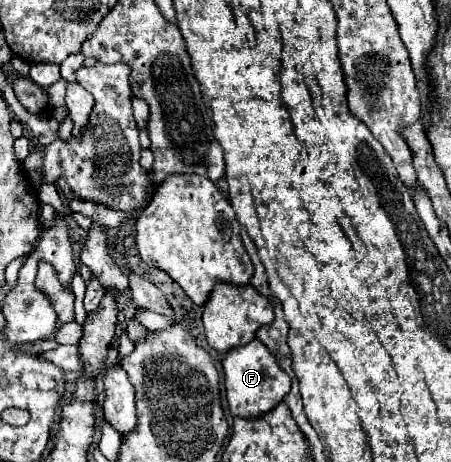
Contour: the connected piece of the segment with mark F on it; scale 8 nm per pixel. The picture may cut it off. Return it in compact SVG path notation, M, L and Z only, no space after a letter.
M260 339L250 341L248 347L244 345L244 349L232 349L232 353L226 353L222 365L226 375L224 385L228 393L230 413L234 417L242 417L242 419L262 417L264 413L272 411L290 391L290 377L278 367L274 355Z

